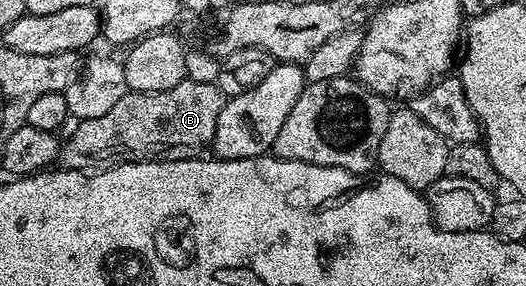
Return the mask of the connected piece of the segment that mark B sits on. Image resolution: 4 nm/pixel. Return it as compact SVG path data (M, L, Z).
M184 80L179 82L179 86L171 86L171 90L159 90L158 92L126 92L123 98L119 98L119 102L115 102L115 106L111 106L111 110L107 110L107 114L102 114L99 118L87 118L80 121L76 125L77 129L70 134L69 137L64 137L61 145L61 154L59 157L59 164L62 169L72 170L74 172L87 172L90 173L94 170L103 168L114 168L120 164L138 164L144 160L192 160L200 157L201 152L210 147L213 143L213 135L215 134L215 122L219 122L219 112L223 110L226 97L222 96L216 84L208 84L207 82L191 82Z

